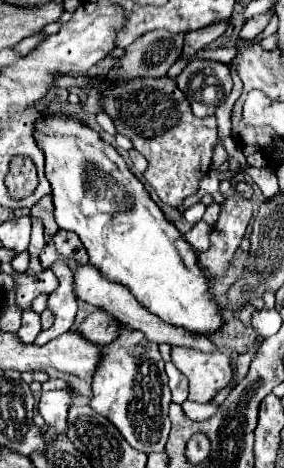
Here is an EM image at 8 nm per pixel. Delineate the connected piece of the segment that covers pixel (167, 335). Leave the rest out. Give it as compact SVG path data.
M77 262L77 270L73 272L73 292L75 292L75 298L77 300L83 300L95 308L103 308L107 314L111 314L111 318L115 318L119 324L123 326L129 326L131 330L141 330L145 334L147 340L151 342L167 342L171 346L191 346L191 348L197 348L197 350L203 350L203 352L215 352L215 344L205 338L205 336L193 336L189 332L185 332L183 328L177 328L177 326L171 326L167 322L163 322L159 316L147 312L137 300L135 296L131 296L129 288L123 286L123 284L117 284L117 282L111 282L107 278L101 276L99 268L93 266L93 264L81 264Z

